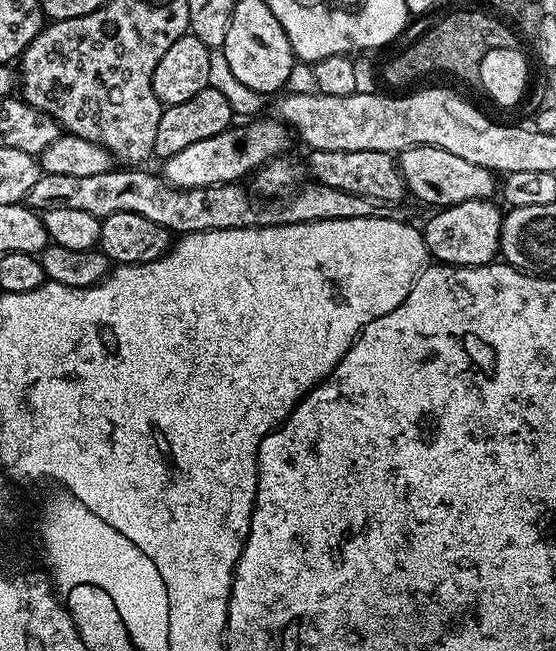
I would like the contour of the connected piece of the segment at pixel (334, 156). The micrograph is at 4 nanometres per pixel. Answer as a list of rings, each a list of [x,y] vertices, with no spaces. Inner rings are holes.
[[[311,149],[307,153],[308,172],[313,181],[326,186],[334,186],[334,190],[346,190],[346,194],[358,194],[367,200],[377,201],[385,206],[396,206],[401,203],[400,199],[405,199],[406,189],[404,179],[400,173],[400,165],[397,157],[390,152],[382,150],[318,150]]]

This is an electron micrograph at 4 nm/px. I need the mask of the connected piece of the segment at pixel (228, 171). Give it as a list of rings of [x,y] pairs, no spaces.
[[[253,119],[244,132],[237,126],[229,126],[222,134],[214,138],[202,138],[202,142],[193,142],[186,150],[178,150],[170,158],[162,161],[162,179],[172,188],[201,188],[215,184],[235,184],[243,181],[244,175],[255,173],[256,169],[285,155],[288,148],[290,129],[287,124],[275,119]]]

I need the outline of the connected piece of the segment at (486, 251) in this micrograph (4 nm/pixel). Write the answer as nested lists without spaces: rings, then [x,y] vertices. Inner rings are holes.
[[[491,199],[467,200],[433,211],[433,216],[422,224],[429,257],[442,264],[454,264],[457,268],[477,268],[493,263],[500,251],[500,231],[504,216],[492,203]]]

